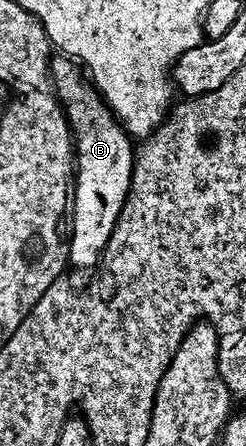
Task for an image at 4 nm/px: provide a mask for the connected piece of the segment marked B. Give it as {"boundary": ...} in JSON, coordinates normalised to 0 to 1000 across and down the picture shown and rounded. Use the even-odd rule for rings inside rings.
{"boundary":[[[268,126],[211,128],[199,139],[207,191],[224,215],[272,260],[272,280],[289,287],[297,312],[297,343],[305,348],[305,397],[297,401],[297,460],[280,473],[280,587],[321,605],[366,608],[398,599],[419,558],[443,547],[443,529],[459,529],[459,511],[492,484],[492,466],[516,446],[533,419],[533,388],[549,374],[553,339],[533,336],[541,312],[488,278],[467,253],[435,240],[435,229],[366,173],[297,130]]]}

